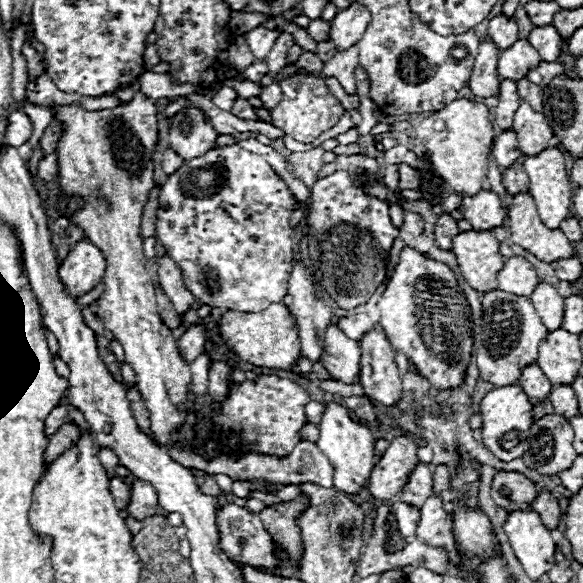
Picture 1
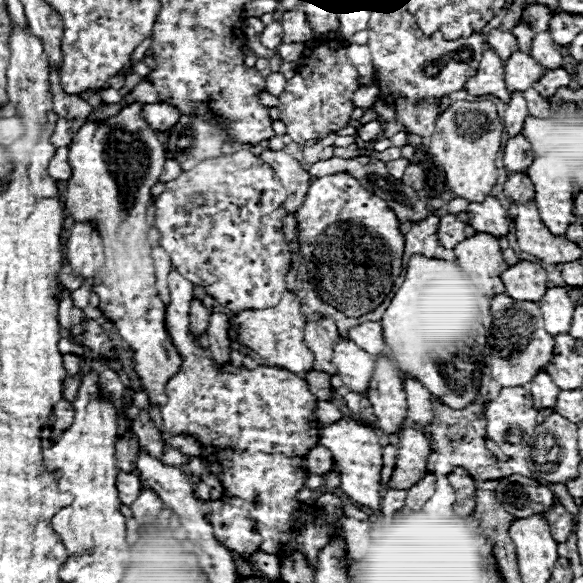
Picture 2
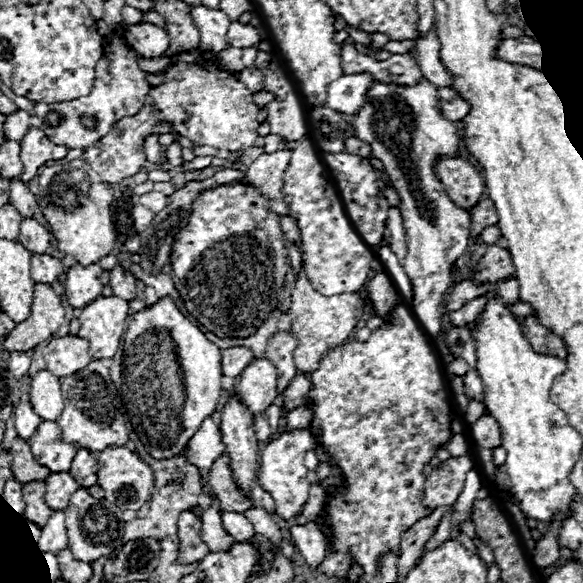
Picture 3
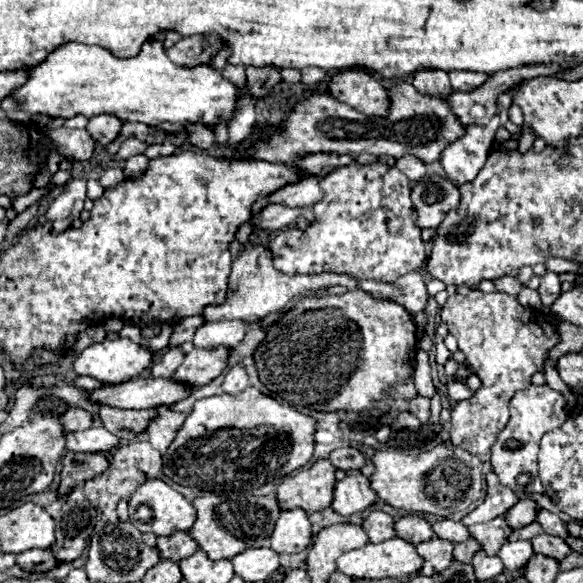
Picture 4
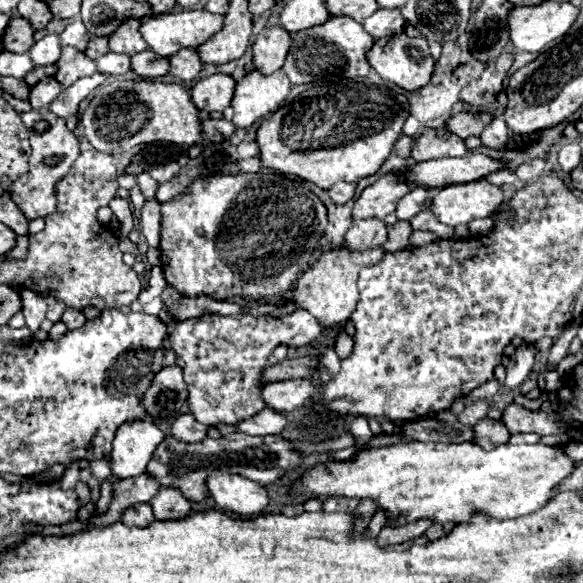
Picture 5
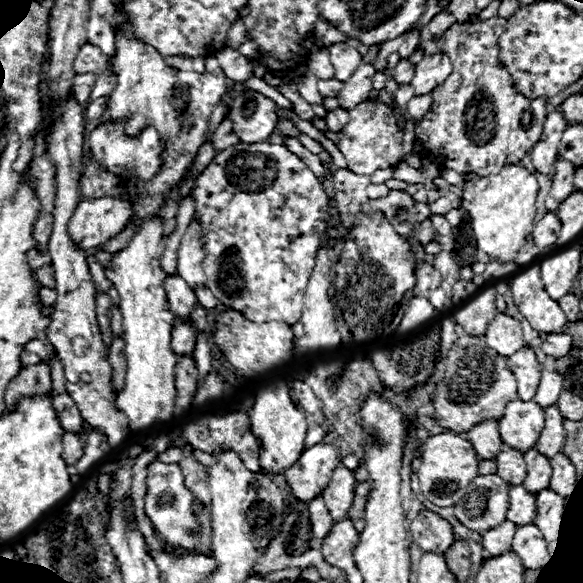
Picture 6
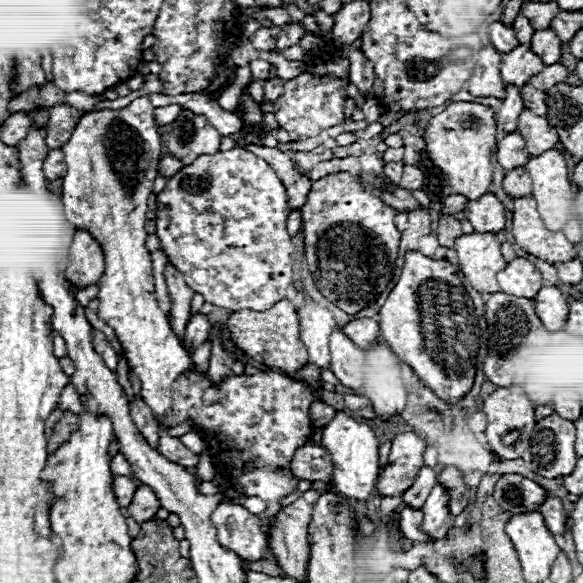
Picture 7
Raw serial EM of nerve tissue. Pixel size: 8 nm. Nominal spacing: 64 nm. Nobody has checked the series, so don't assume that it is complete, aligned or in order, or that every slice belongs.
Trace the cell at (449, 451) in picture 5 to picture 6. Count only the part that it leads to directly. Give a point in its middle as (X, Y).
(32, 509)

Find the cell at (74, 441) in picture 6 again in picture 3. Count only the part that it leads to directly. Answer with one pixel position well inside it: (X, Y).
(485, 432)

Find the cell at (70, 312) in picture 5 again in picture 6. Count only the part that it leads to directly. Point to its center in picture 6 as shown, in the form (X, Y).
(336, 120)

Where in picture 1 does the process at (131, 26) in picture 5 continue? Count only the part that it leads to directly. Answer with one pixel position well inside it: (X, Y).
(534, 133)

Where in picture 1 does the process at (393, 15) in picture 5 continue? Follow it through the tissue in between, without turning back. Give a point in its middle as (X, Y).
(538, 386)

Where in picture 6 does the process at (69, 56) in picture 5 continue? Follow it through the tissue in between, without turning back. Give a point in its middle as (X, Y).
(578, 143)

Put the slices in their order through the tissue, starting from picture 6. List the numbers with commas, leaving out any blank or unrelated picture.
6, 1, 7, 2, 3, 4, 5

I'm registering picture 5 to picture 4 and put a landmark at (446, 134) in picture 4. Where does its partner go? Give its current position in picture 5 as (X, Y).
(153, 464)

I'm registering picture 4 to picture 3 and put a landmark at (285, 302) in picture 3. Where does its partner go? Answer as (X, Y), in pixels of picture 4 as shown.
(281, 310)

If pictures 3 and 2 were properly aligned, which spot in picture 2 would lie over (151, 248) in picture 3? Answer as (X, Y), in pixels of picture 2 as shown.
(417, 207)

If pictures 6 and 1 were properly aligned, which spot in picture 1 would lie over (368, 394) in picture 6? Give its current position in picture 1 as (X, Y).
(417, 385)

